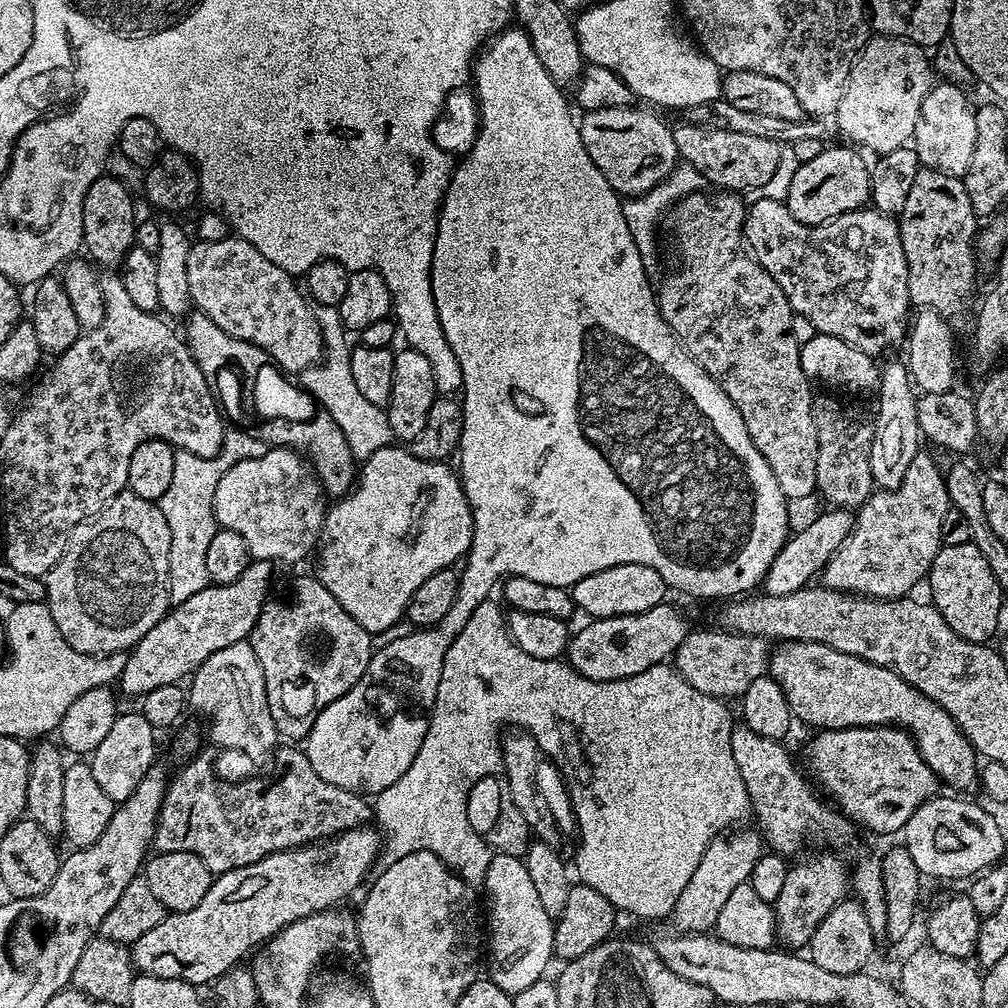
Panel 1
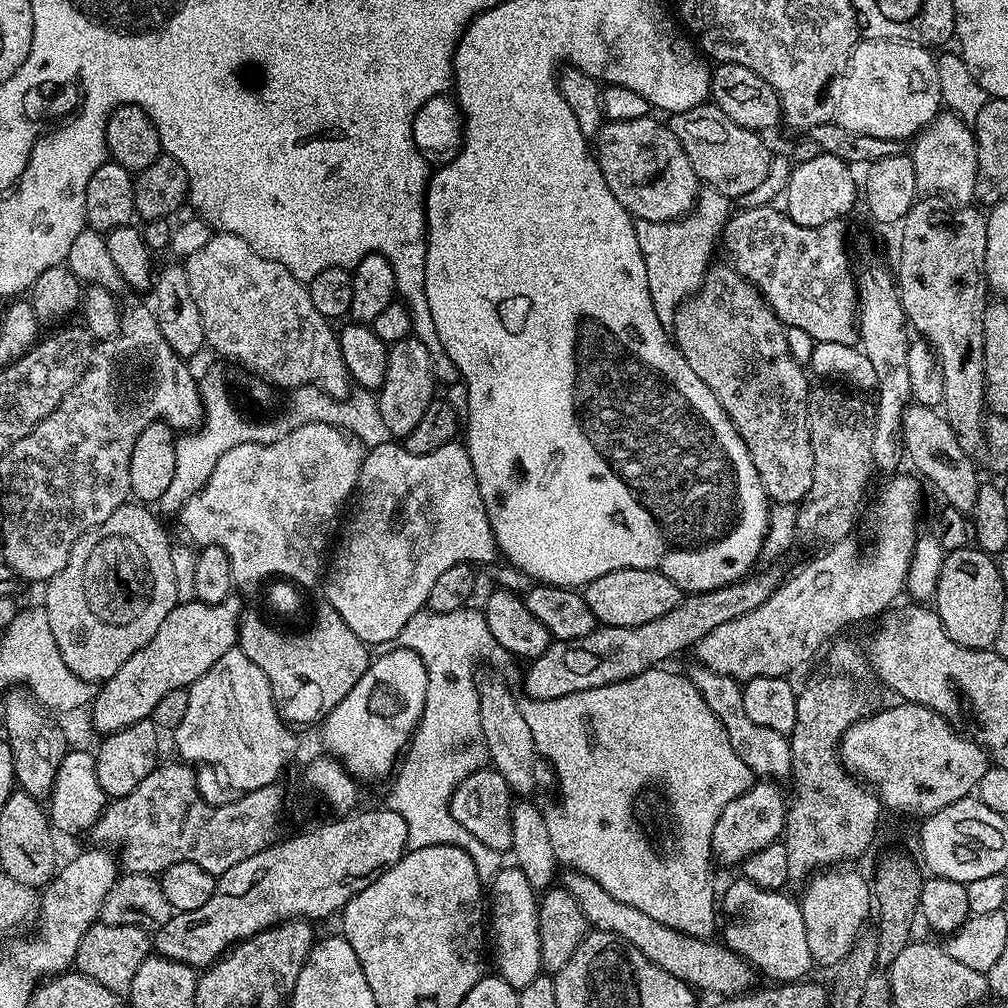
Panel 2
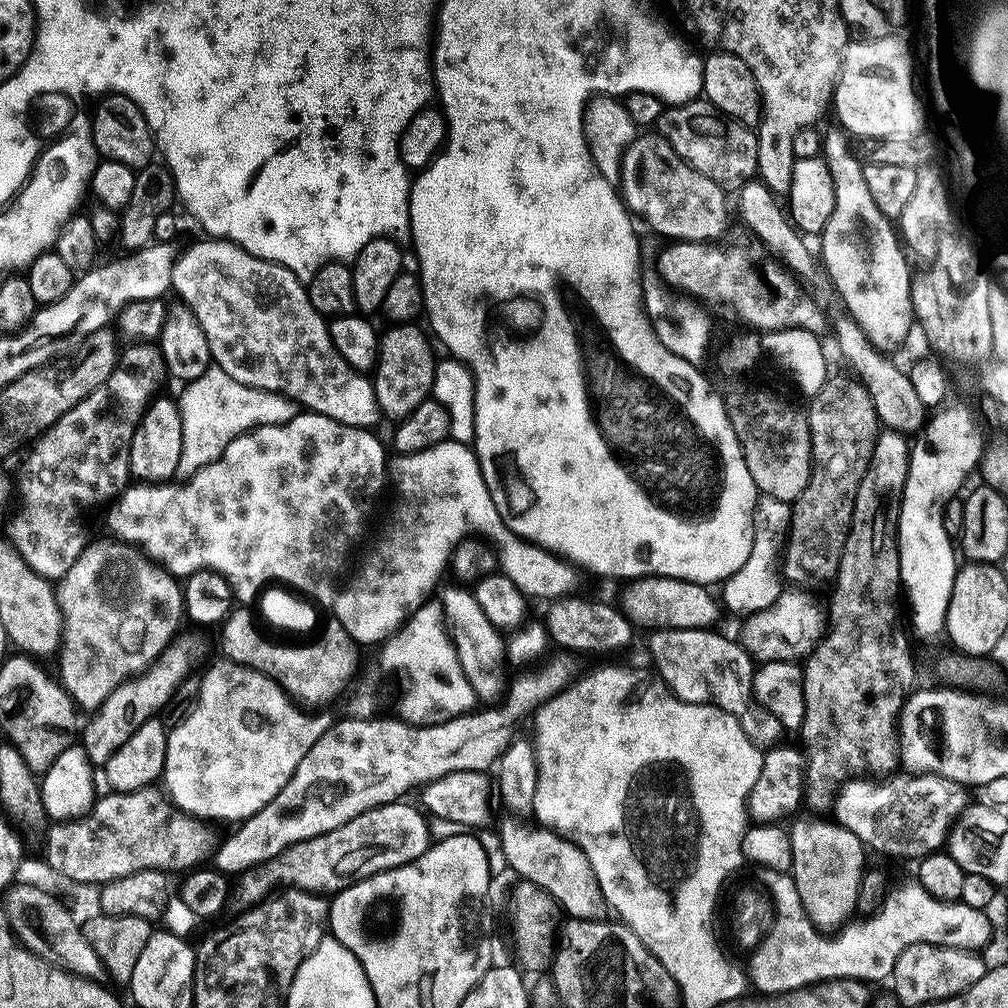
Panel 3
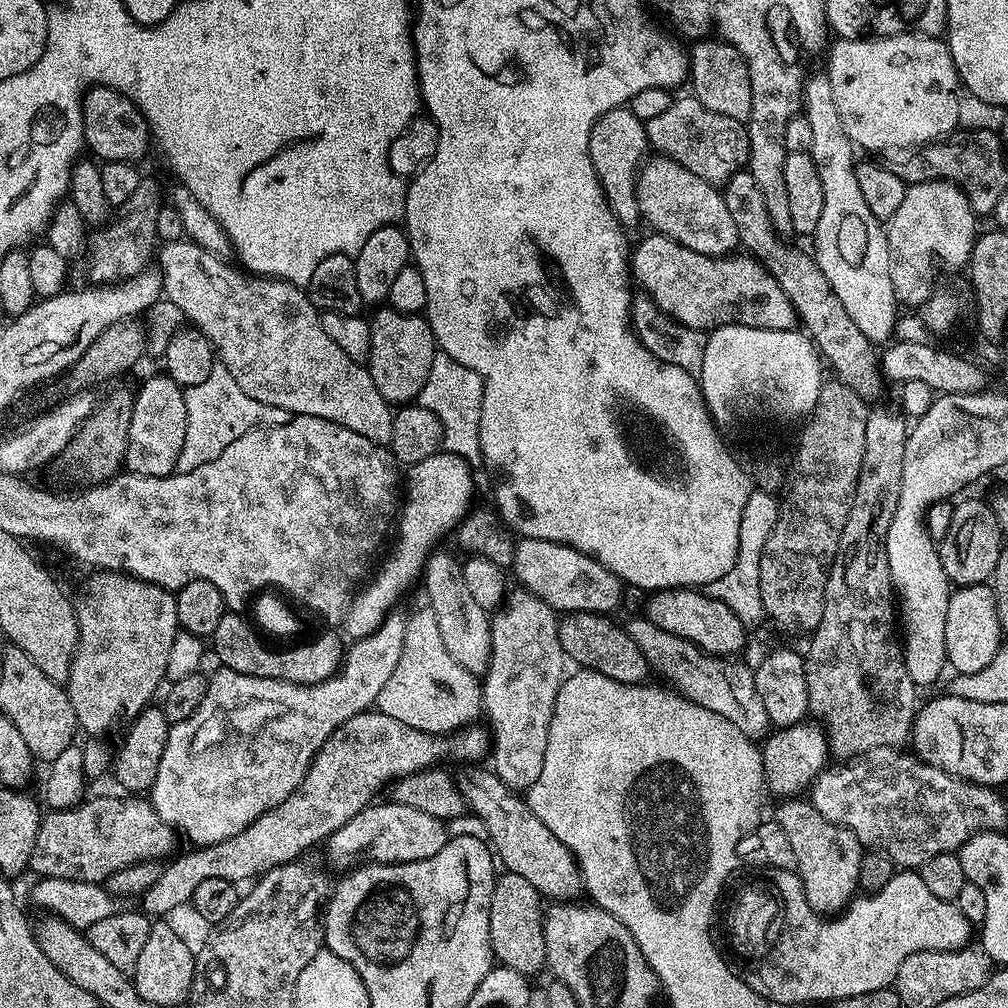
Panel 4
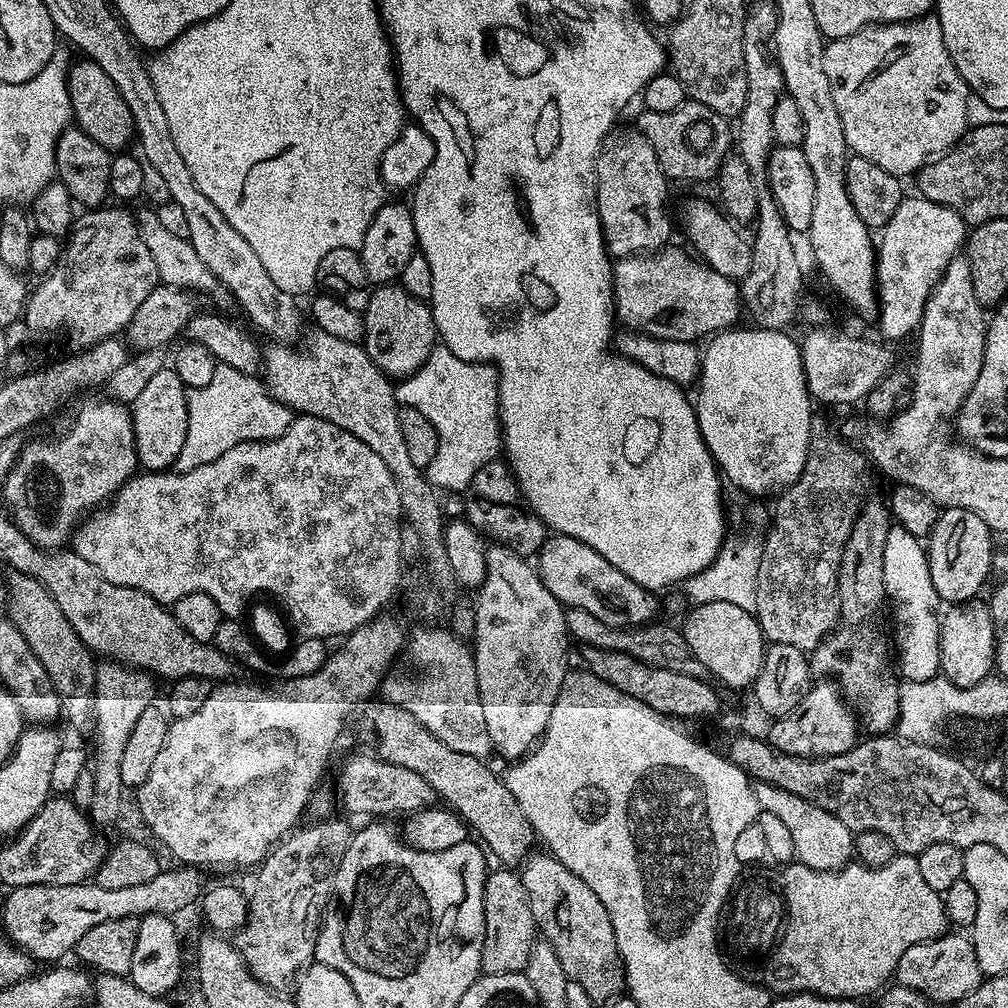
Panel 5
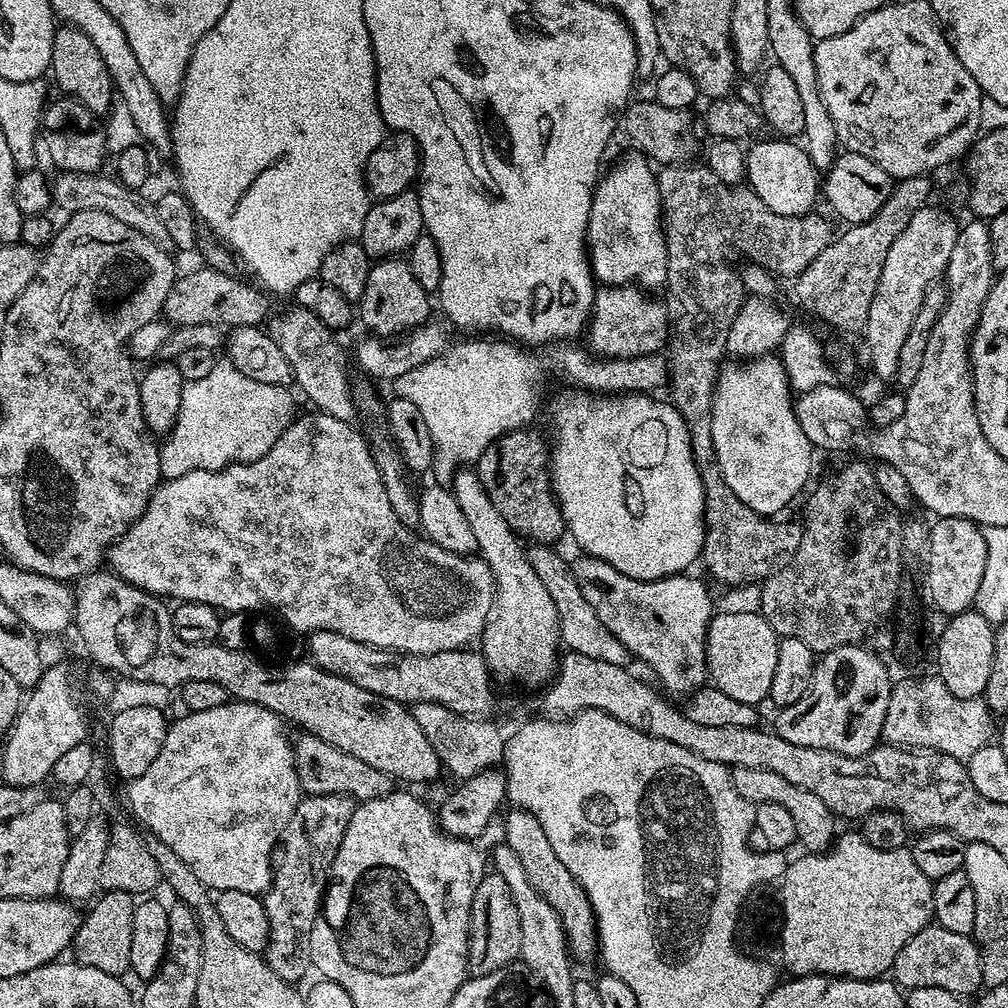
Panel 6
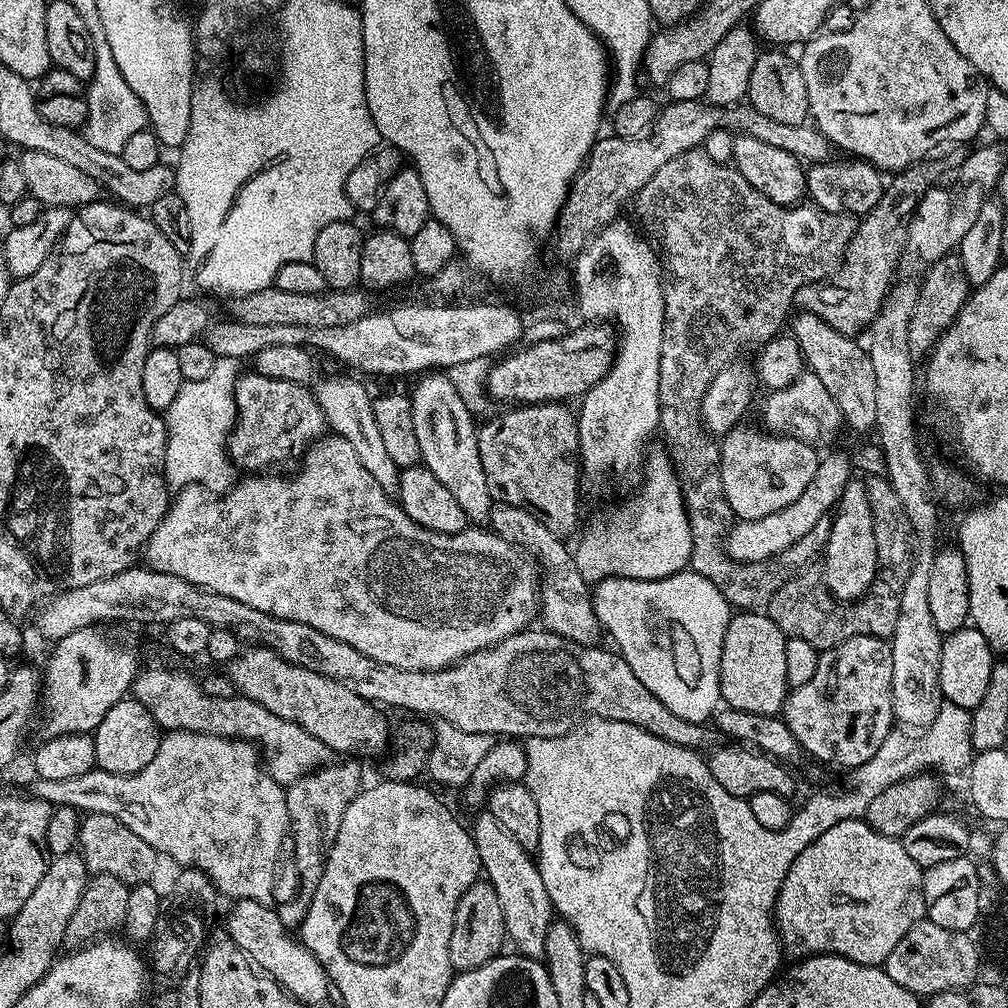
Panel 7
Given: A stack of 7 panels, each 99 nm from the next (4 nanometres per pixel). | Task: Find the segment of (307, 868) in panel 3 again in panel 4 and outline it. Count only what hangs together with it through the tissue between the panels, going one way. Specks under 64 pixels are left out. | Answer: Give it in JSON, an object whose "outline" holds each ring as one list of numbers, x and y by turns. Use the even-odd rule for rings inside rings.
{"outline":[[369,803,368,807,354,814,346,826,334,830,334,834,328,837,326,847,334,867,351,869,365,859,364,855,368,855,367,859,373,864,405,864,411,860,425,860,438,854,438,850,448,844,450,832,444,829,447,828,445,821,437,820,412,804,376,803]]}

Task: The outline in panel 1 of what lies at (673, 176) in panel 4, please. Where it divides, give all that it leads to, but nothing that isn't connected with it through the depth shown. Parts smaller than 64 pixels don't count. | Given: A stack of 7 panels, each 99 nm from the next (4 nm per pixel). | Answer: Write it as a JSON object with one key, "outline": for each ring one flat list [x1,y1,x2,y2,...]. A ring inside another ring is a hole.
{"outline":[[640,106,616,108,616,109,594,109,583,113,582,135,584,138,584,149,590,154,594,166,602,170,606,182,621,197,641,196,652,188,666,180,667,176,675,170,678,163,676,143,672,137,672,128,664,125,656,116,643,112]]}

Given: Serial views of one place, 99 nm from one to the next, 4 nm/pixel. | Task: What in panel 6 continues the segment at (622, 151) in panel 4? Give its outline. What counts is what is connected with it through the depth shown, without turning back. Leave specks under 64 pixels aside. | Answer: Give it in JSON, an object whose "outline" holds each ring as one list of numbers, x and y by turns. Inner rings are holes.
{"outline":[[631,150,612,169,601,175,592,198,588,219,588,259,592,261,592,275,601,285,631,284,653,290,668,282,668,251,660,210,660,181,647,156]]}

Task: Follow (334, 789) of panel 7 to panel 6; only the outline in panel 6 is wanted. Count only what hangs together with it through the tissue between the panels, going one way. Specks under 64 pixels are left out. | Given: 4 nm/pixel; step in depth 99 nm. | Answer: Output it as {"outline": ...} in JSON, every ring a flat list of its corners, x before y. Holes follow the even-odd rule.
{"outline":[[305,795,294,810,290,822,286,822,274,849,272,884,262,896,266,918,272,928,268,932,268,947,262,955,268,961,270,970,274,970,274,974,278,974,278,978,282,978,287,984,295,985,296,980,313,971,310,958,310,930,320,915,324,894,332,874,332,863,338,854,338,846,342,846,342,834,346,834,353,807,354,801,351,796]]}

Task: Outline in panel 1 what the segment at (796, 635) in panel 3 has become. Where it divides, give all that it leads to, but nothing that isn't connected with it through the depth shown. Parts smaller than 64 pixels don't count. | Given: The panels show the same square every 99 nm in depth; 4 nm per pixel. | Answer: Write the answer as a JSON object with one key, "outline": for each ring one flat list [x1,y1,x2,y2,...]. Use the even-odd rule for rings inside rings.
{"outline":[[921,450,910,462,906,478,896,488,873,491,854,516,852,533,832,555,822,573,822,584,836,592,898,600,927,577,942,547,943,519,950,509,945,473],[689,631,687,638,678,646,674,667,684,681,702,694,717,698,743,697,750,682,769,671,769,641,758,636,711,631]]}

